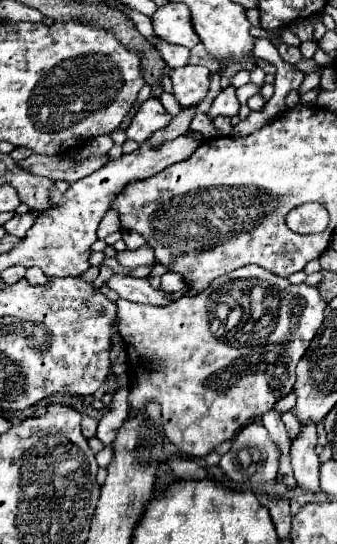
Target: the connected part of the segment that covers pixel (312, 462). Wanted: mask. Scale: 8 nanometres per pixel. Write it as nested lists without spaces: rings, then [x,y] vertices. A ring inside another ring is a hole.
[[[307,421],[301,427],[301,433],[291,445],[291,465],[295,481],[301,489],[317,491],[319,489],[319,457],[315,453],[317,445],[317,423]]]

